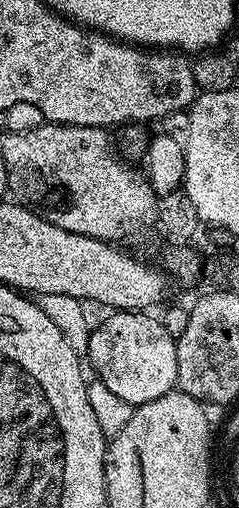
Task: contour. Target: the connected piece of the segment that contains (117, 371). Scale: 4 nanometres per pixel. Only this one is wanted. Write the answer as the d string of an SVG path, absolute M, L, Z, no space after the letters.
M112 311L109 317L91 330L89 335L89 349L86 361L92 364L95 376L114 395L126 399L126 403L138 406L142 403L150 403L150 399L158 399L162 395L173 392L177 388L176 376L178 375L178 355L176 354L176 339L173 338L166 327L163 326L159 316L151 317L148 311Z

